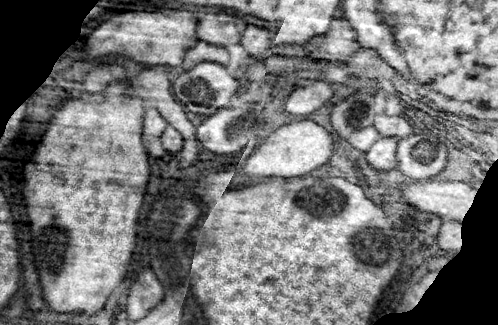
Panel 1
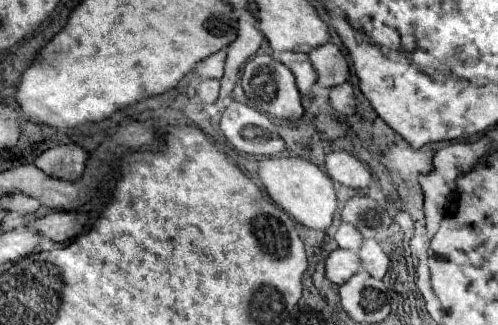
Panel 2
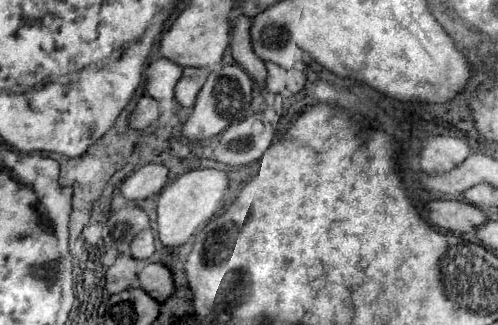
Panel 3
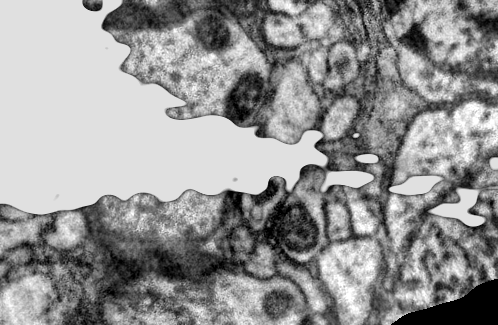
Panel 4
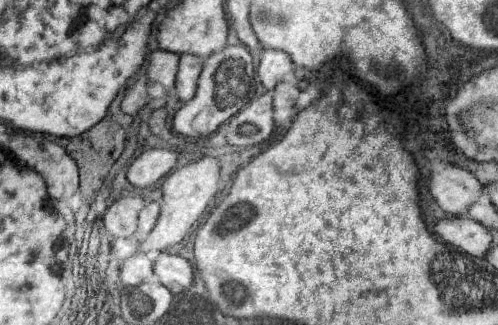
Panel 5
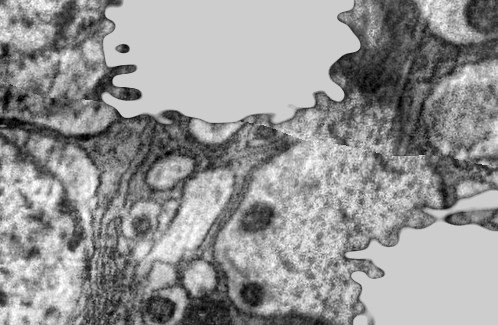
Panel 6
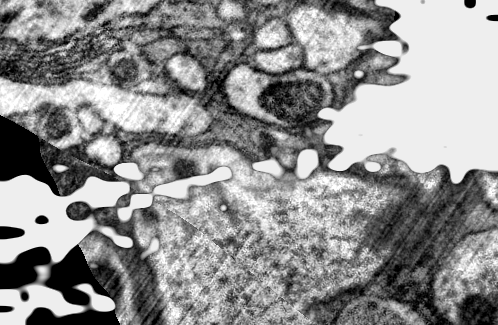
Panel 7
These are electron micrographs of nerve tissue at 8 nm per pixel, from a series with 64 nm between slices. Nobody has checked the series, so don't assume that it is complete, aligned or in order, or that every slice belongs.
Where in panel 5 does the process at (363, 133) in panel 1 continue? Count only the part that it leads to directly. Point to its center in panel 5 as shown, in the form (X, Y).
(148, 218)

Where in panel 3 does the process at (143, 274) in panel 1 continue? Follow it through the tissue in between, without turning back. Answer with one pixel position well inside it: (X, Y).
(439, 156)

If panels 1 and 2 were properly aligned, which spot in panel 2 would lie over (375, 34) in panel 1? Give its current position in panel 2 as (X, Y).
(440, 188)

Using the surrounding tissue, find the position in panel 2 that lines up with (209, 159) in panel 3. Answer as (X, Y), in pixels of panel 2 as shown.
(283, 146)

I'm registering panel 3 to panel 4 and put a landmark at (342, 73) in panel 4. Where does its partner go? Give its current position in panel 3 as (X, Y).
(123, 221)

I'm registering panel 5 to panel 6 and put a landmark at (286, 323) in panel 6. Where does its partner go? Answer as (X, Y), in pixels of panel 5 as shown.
(270, 319)

